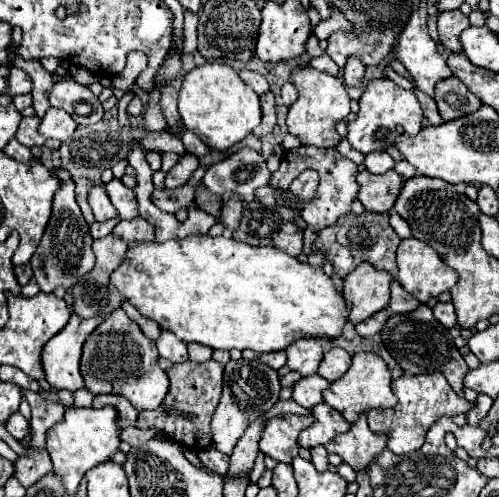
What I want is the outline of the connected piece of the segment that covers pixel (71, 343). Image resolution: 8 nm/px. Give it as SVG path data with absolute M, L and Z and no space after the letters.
M72 313L68 325L44 345L42 367L50 387L68 391L84 387L84 379L80 375L82 345L100 323L102 319L80 319Z

